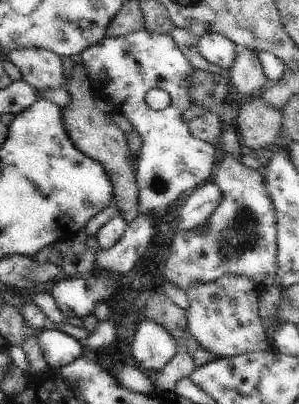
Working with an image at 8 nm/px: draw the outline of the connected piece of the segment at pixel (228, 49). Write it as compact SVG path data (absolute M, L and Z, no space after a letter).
M218 32L205 33L197 40L197 46L202 57L223 68L231 67L239 50L238 45Z

